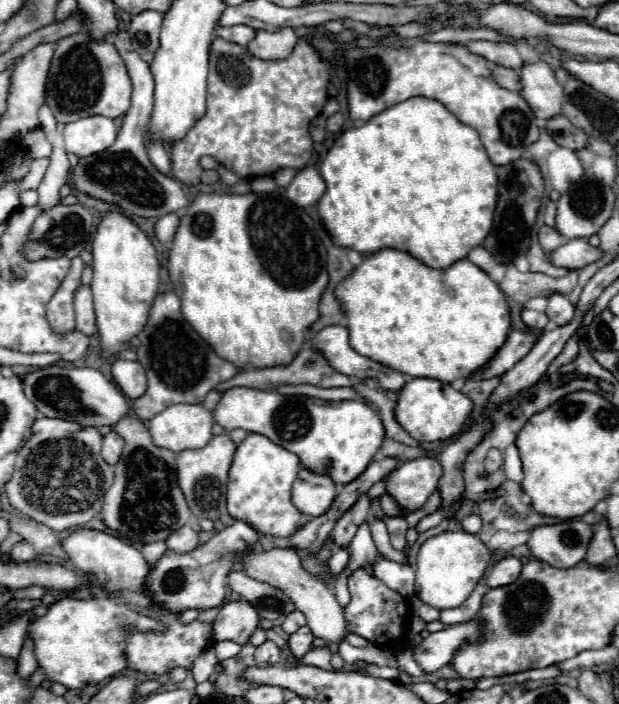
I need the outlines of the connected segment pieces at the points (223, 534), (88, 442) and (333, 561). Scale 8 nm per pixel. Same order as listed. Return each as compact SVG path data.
M235 521L231 527L215 533L207 543L195 547L191 553L165 551L147 575L147 589L153 603L169 613L181 613L185 609L221 607L227 591L225 577L235 563L235 555L247 551L257 541L259 533L255 529L251 529L243 521Z
M49 417L37 419L31 431L31 437L17 451L15 471L3 487L9 503L55 531L81 527L89 519L99 517L111 479L111 465L101 457L101 433L93 427Z
M337 547L337 549L333 551L333 555L331 555L329 563L327 563L327 569L329 569L329 573L333 573L333 575L339 575L339 573L345 569L347 561L349 561L349 557L347 557L347 549L345 549L345 547Z

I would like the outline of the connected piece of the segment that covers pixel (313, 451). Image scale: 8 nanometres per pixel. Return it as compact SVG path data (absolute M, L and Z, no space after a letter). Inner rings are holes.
M233 387L225 391L213 417L225 431L241 427L245 431L269 437L273 443L299 455L303 467L317 473L327 473L339 485L351 483L367 469L385 437L379 413L363 401L285 397L277 391L261 391L251 387Z

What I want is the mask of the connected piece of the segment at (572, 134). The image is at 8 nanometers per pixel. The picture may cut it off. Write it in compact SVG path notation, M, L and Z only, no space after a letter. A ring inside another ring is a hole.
M563 115L549 119L545 123L545 129L555 139L555 143L559 143L561 147L573 149L573 151L585 149L589 143L589 137L581 129L575 129L575 125L571 125L571 121L567 121L567 117Z

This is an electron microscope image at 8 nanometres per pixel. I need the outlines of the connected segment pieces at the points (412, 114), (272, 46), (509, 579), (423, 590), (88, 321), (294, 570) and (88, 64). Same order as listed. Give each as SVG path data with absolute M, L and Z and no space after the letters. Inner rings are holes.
M411 97L411 99L403 101L403 103L397 103L397 105L389 107L389 109L385 109L383 113L371 117L365 125L343 131L335 139L335 143L329 149L327 157L323 159L323 163L321 163L321 175L323 175L325 183L327 183L327 191L325 191L325 195L317 203L319 217L325 223L327 231L331 233L331 239L333 239L335 245L355 249L361 255L371 255L371 253L375 253L379 249L391 247L391 249L399 249L399 251L411 253L415 259L423 261L427 267L447 269L455 261L465 259L467 253L473 247L481 245L483 239L487 237L487 233L491 231L495 203L497 203L497 175L495 175L495 165L487 157L487 151L483 149L483 143L479 139L479 133L475 129L471 129L469 125L463 125L451 111L447 111L447 107L443 103L439 103L435 99Z
M287 27L275 33L257 31L257 37L247 45L247 49L253 57L265 61L281 61L291 55L295 43L297 43L297 35L291 27Z
M507 555L503 557L501 561L497 561L491 569L489 569L489 575L487 575L487 585L489 587L503 587L503 585L509 585L513 583L521 573L521 561L513 555Z
M445 531L429 537L417 553L415 595L439 611L459 607L483 579L487 565L489 549L483 545L479 535L471 535L467 531Z
M79 287L75 293L75 329L85 335L97 333L93 297L89 287Z
M271 549L271 551L261 551L261 553L243 553L237 559L243 559L243 571L257 579L257 581L265 581L277 589L281 589L295 605L295 609L299 609L305 617L307 617L307 627L313 631L315 637L321 637L325 641L331 643L341 643L347 635L347 623L345 623L345 615L343 615L343 607L337 603L335 593L317 577L313 577L311 573L307 573L301 567L301 559L299 559L299 551L295 549Z
M87 31L63 37L57 43L47 75L45 103L51 107L59 123L71 123L89 115L105 115L111 119L123 117L129 109L129 97L131 81L123 57L119 57L119 51L111 43L99 43L89 37Z

